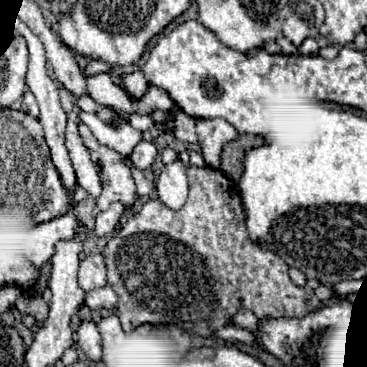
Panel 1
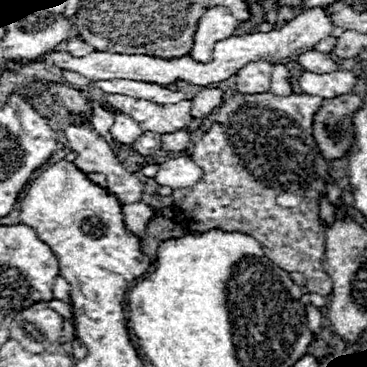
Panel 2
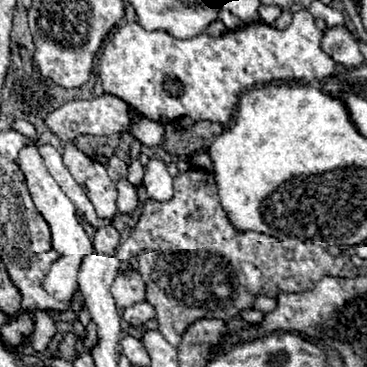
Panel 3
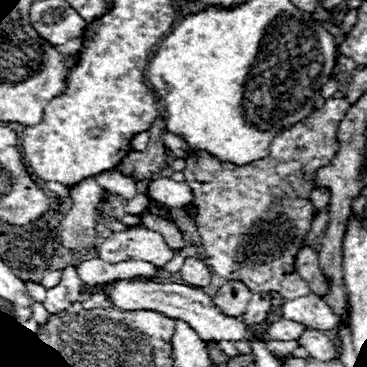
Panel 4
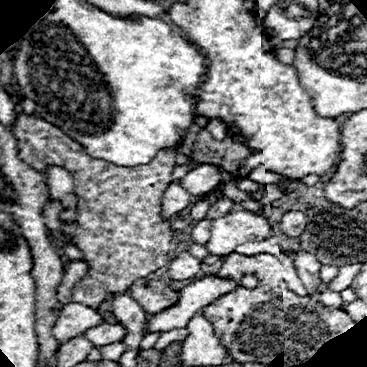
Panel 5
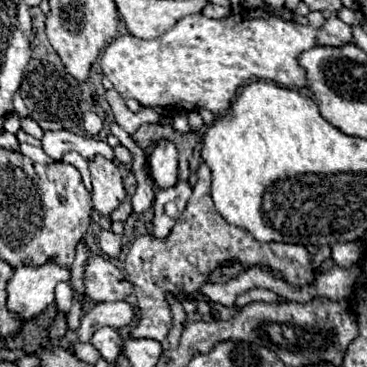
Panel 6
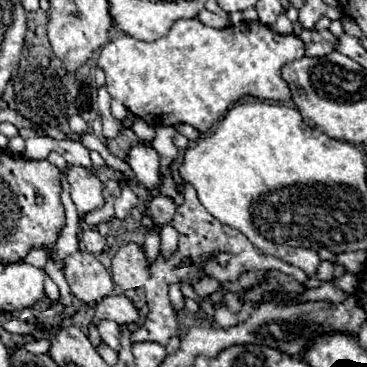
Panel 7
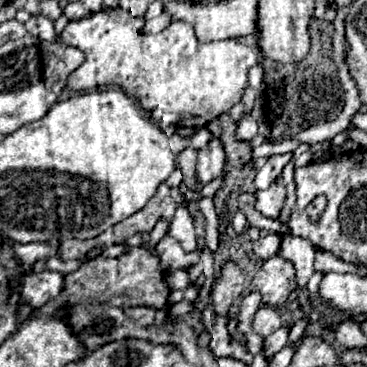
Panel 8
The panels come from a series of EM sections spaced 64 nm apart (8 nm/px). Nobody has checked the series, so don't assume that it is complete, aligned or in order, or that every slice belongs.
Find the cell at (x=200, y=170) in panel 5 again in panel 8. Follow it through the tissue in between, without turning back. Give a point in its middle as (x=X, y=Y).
(x=210, y=161)

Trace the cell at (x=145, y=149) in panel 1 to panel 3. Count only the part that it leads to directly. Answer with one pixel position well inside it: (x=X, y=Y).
(x=118, y=168)

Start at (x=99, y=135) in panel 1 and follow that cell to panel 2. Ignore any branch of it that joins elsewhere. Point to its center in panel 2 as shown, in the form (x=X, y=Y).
(x=126, y=130)

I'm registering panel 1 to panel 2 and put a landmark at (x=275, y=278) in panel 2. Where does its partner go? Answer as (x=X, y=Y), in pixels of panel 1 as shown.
(x=293, y=259)

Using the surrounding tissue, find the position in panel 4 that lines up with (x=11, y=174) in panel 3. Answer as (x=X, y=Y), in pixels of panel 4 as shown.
(x=87, y=312)

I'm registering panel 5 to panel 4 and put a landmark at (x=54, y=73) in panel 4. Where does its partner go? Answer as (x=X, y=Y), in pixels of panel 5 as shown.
(x=298, y=66)

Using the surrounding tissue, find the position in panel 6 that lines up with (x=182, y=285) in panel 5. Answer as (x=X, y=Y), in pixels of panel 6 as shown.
(x=101, y=259)

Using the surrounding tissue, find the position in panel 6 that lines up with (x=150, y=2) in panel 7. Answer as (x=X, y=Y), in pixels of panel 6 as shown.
(x=149, y=1)

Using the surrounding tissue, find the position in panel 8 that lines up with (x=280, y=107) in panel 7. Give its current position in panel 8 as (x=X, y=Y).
(x=72, y=93)

